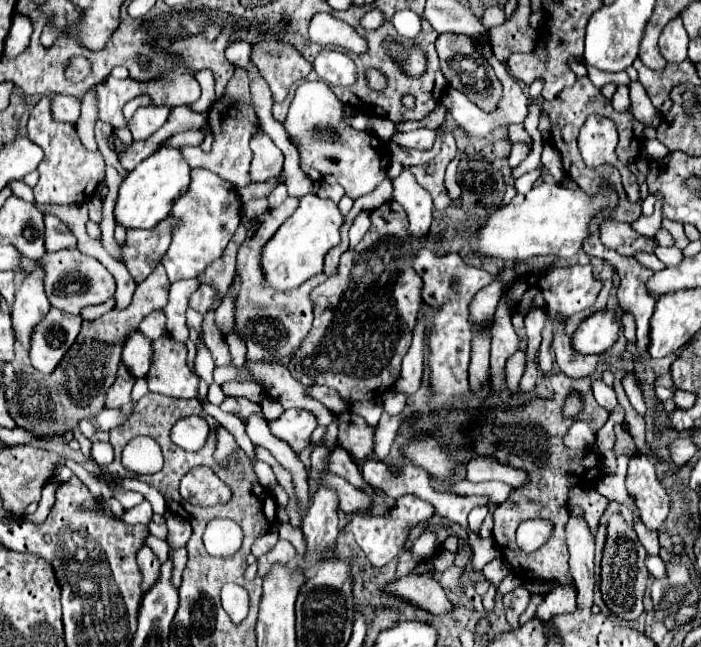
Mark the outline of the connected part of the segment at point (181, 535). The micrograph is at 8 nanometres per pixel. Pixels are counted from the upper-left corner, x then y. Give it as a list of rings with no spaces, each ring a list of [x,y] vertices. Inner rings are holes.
[[[166,511],[166,525],[168,525],[168,545],[174,547],[184,547],[192,535],[192,527],[188,521],[184,521],[182,517],[174,515],[172,511]]]

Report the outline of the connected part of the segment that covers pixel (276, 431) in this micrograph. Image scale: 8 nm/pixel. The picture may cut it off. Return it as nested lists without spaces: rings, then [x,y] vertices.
[[[290,409],[284,411],[278,419],[268,421],[268,425],[272,435],[288,443],[290,449],[298,455],[310,445],[310,435],[316,429],[316,417],[310,415],[308,411]]]

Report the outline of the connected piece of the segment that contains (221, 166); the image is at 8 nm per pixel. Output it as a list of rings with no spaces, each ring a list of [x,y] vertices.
[[[236,69],[234,77],[228,81],[226,97],[222,101],[234,103],[234,105],[226,111],[226,117],[222,117],[220,125],[210,125],[210,131],[214,135],[212,151],[204,153],[202,149],[182,147],[182,155],[184,155],[186,163],[190,165],[190,169],[194,169],[194,167],[210,169],[210,171],[218,173],[222,179],[230,181],[236,189],[240,189],[240,187],[246,187],[252,183],[252,179],[250,179],[252,153],[250,153],[248,145],[250,145],[250,137],[258,131],[258,119],[256,119],[256,113],[250,105],[250,81],[248,81],[248,73],[244,69]]]

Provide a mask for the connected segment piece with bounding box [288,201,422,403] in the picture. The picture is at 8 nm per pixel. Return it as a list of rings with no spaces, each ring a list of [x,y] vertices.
[[[388,201],[378,209],[370,211],[370,229],[356,247],[350,247],[342,257],[338,271],[318,289],[314,289],[314,325],[304,337],[296,355],[288,363],[288,371],[304,387],[326,385],[338,391],[344,403],[368,401],[388,391],[400,375],[402,357],[408,353],[412,343],[412,329],[416,325],[418,309],[422,303],[422,279],[414,273],[410,261],[414,257],[414,241],[406,237],[408,217],[396,201]]]

